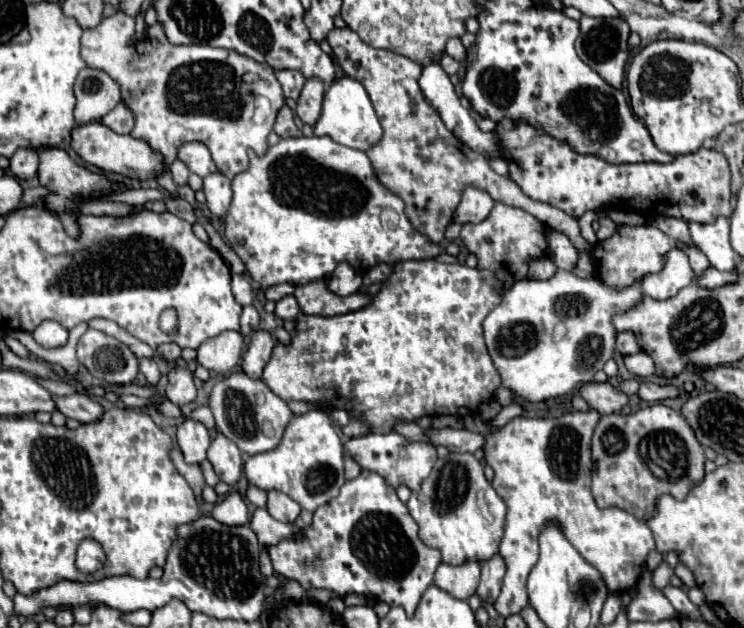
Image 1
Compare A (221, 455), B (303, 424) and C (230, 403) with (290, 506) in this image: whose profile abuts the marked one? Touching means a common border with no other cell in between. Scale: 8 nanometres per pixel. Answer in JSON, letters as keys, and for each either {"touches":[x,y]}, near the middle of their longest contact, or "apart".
{"A":"apart","B":{"touches":[286,495]},"C":"apart"}

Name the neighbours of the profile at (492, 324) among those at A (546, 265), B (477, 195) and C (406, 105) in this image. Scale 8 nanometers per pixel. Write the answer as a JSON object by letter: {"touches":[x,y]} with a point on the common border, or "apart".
{"A":{"touches":[550,276]},"B":"apart","C":{"touches":[565,234]}}

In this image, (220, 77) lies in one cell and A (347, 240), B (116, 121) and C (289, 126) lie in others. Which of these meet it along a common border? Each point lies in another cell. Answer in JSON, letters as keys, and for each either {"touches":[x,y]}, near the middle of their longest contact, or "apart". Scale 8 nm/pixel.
{"A":{"touches":[244,170]},"B":{"touches":[132,113]},"C":{"touches":[276,116]}}

